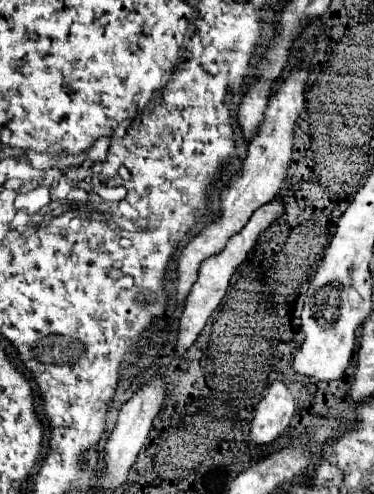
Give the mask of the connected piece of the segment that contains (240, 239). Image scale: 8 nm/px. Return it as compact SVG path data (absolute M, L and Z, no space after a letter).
M276 198L274 202L264 204L262 208L258 208L258 210L252 214L252 218L248 220L248 224L240 230L240 234L234 234L234 236L228 240L226 248L224 248L220 254L216 254L216 256L208 258L206 262L202 262L200 278L198 278L198 282L194 284L194 290L190 290L188 300L186 300L186 304L184 304L184 312L182 312L182 316L180 316L178 340L176 340L176 346L174 346L174 350L176 350L178 354L184 354L184 352L196 342L196 338L198 338L200 332L204 330L208 318L212 316L212 312L214 312L214 310L218 308L218 304L222 302L222 298L224 298L224 294L226 294L226 288L228 288L228 284L230 284L232 274L236 272L236 268L244 262L244 258L248 256L248 252L252 250L252 246L254 246L258 234L260 234L262 230L266 230L282 212L284 212L284 204L280 202L280 198Z

